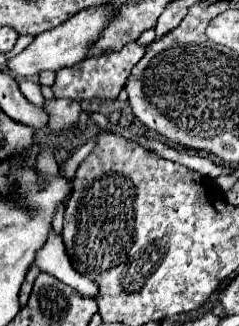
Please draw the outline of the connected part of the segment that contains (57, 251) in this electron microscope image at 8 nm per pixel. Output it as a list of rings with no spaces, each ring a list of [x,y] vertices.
[[[50,230],[48,238],[46,238],[46,244],[36,252],[34,266],[38,266],[40,272],[56,276],[66,286],[74,288],[80,296],[86,296],[86,298],[96,298],[98,296],[98,286],[90,278],[80,276],[72,268],[70,258],[68,258],[68,254],[64,250],[62,234],[56,234],[54,230]]]

